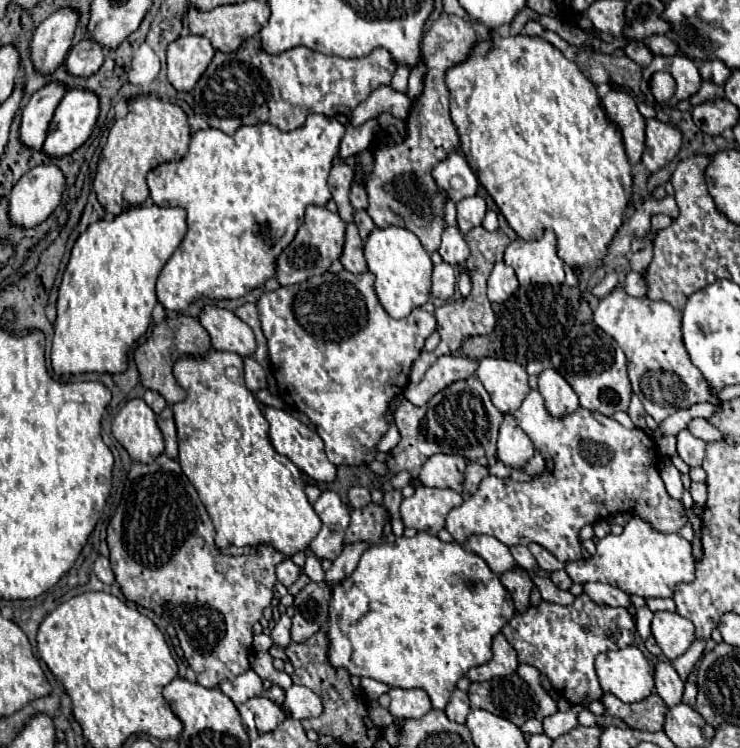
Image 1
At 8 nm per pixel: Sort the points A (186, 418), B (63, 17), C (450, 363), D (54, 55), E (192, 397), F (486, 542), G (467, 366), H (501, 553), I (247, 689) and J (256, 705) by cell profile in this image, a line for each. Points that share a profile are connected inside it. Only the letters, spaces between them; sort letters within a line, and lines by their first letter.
A E
B D
C G
F H
I
J

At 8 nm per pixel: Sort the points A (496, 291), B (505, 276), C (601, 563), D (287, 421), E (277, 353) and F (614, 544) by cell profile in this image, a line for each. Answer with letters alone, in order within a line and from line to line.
A B
C F
D
E

